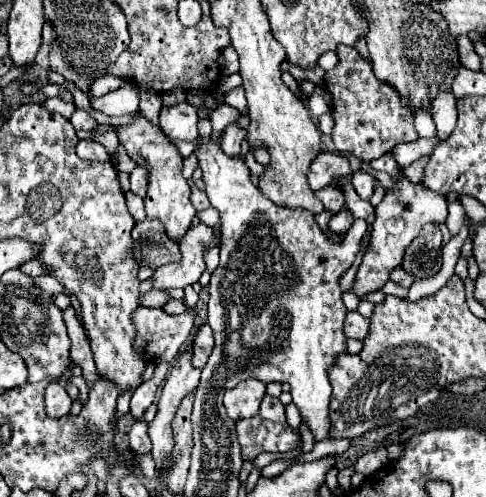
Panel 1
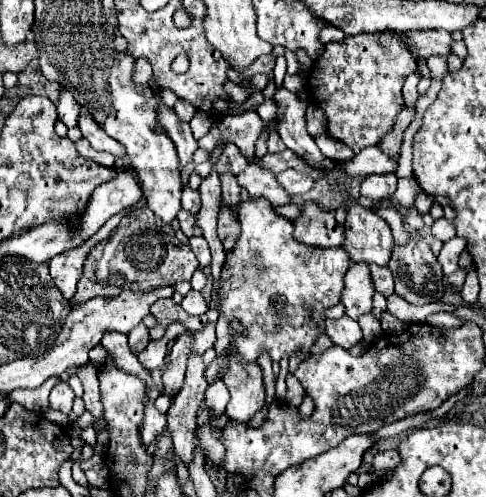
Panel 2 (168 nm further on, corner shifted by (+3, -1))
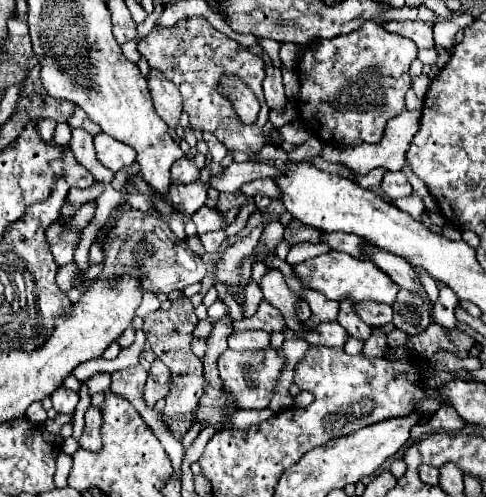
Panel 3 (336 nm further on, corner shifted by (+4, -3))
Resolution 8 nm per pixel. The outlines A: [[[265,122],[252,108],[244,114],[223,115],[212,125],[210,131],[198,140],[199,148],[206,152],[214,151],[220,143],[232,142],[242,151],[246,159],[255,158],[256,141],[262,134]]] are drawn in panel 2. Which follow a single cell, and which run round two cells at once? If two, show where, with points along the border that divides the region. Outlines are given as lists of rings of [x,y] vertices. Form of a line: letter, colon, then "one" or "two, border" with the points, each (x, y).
A: one

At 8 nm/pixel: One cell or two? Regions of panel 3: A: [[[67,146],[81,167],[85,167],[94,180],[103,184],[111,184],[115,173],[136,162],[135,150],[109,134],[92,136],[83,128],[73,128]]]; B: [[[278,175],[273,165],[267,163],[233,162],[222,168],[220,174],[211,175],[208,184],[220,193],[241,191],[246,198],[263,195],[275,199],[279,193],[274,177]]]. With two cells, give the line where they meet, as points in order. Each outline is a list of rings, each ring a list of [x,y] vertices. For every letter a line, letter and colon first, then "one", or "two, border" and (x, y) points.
A: two, border (94, 136), (95, 156), (114, 173)
B: two, border (273, 178), (267, 176), (251, 179), (244, 183), (239, 188), (240, 190)

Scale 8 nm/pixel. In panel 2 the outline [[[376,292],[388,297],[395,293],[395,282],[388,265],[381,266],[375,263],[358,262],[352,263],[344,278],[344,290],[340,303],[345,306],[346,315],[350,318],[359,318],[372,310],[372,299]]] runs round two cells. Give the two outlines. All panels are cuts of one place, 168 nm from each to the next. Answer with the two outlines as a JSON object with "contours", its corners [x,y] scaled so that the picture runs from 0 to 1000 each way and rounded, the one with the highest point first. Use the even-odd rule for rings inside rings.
{"contours":[[[[724,529],[708,559],[708,584],[700,610],[710,616],[712,634],[739,640],[765,624],[765,602],[776,584],[761,549],[759,529]]],[[[759,529],[759,537],[776,588],[786,590],[792,598],[813,590],[813,567],[798,533],[784,535],[780,531]]]]}

